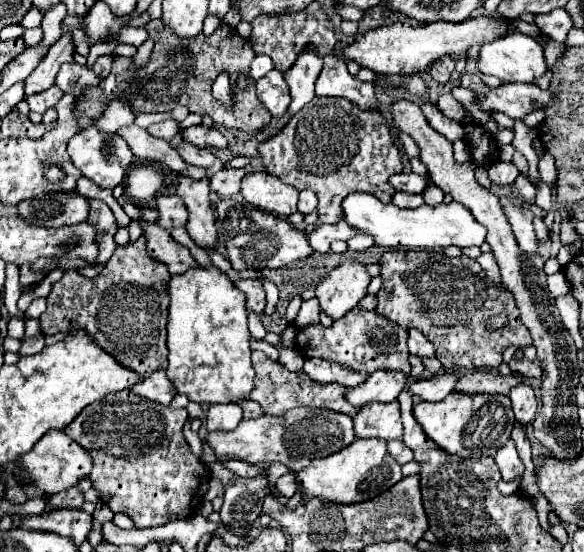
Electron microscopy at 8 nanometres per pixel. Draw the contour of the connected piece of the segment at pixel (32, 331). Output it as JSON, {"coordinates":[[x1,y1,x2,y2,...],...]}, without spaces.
{"coordinates":[[26,318,25,334,24,334,23,338,21,339,21,342,23,343,26,339,34,337,41,333,42,333,42,331,41,331,39,319]]}

